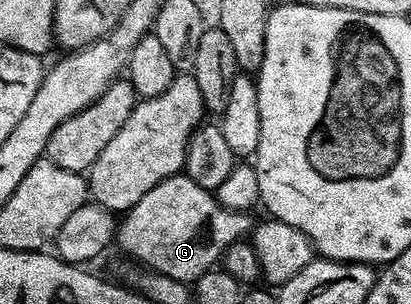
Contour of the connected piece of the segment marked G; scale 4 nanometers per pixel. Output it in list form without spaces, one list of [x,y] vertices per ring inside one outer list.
[[[178,174],[151,186],[120,217],[115,244],[129,255],[126,257],[130,261],[154,268],[159,274],[167,274],[167,278],[195,282],[237,240],[245,240],[250,235],[249,219],[250,213],[227,210],[210,189],[191,182],[187,175]]]

